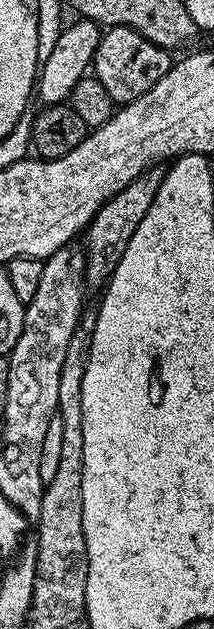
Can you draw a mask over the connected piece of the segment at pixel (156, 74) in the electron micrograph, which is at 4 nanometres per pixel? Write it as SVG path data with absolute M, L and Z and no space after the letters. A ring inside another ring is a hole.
M110 26L100 35L100 43L96 49L96 56L92 59L91 69L102 88L110 92L113 103L123 104L138 100L138 96L150 92L150 88L154 88L154 84L158 84L158 80L166 76L173 61L173 55L167 49L151 43L138 31L128 26Z

